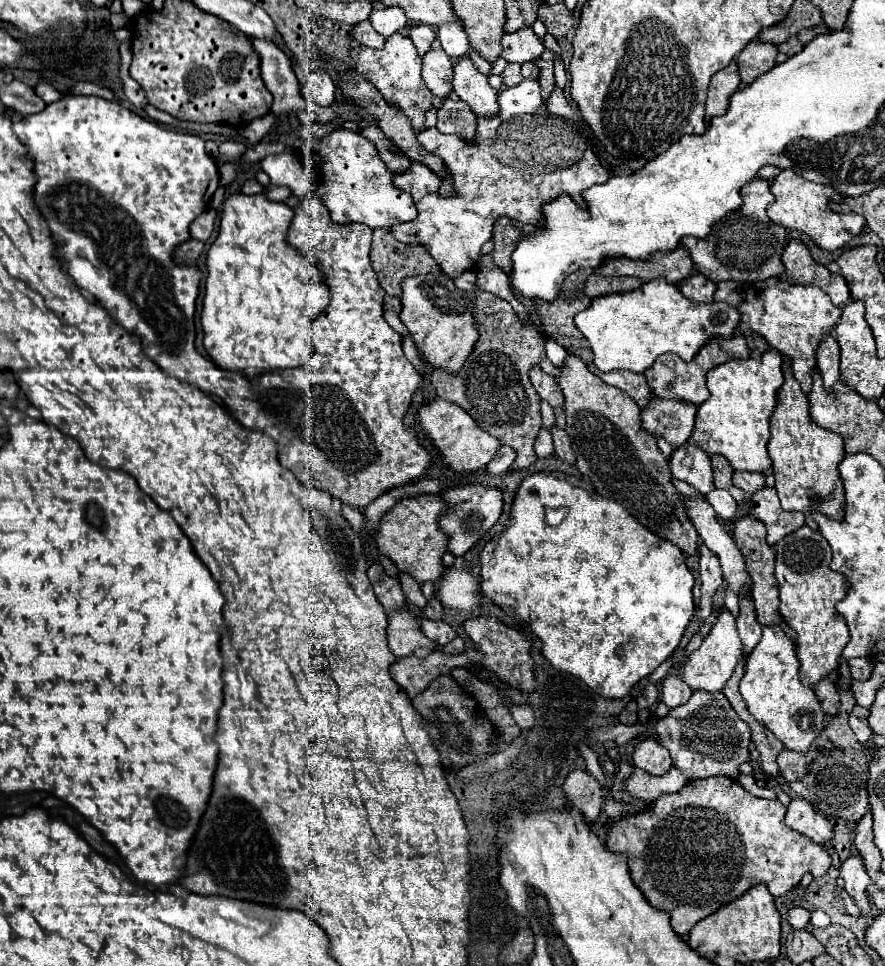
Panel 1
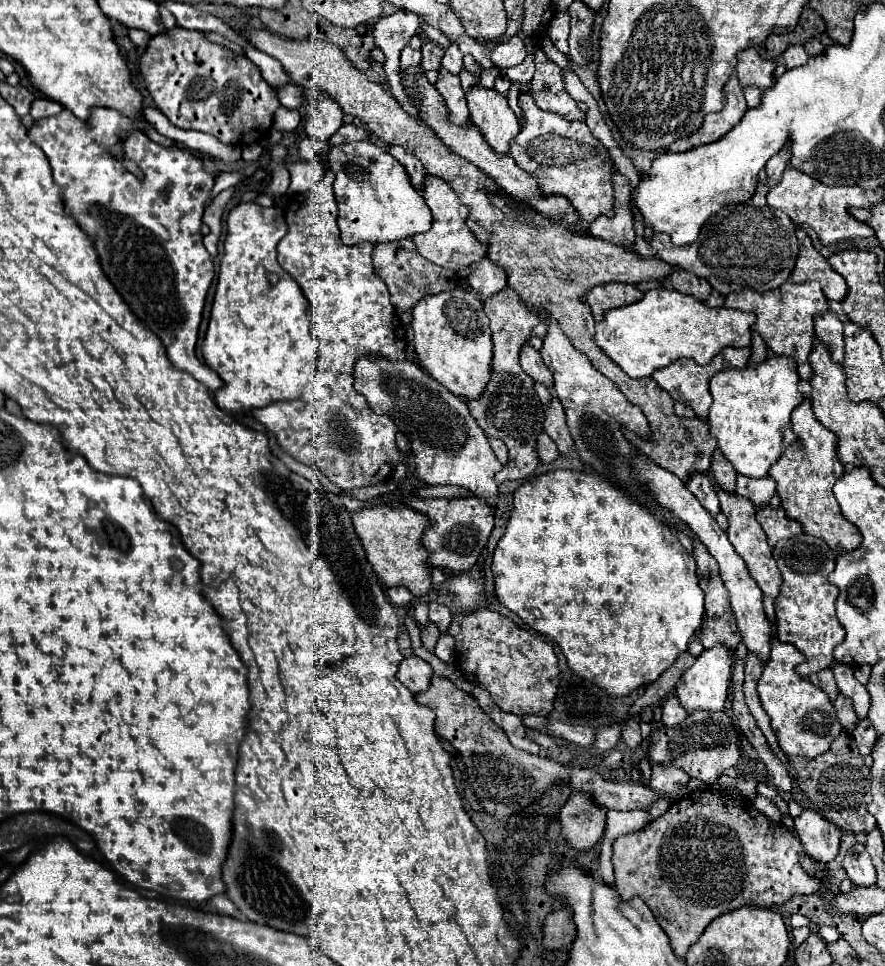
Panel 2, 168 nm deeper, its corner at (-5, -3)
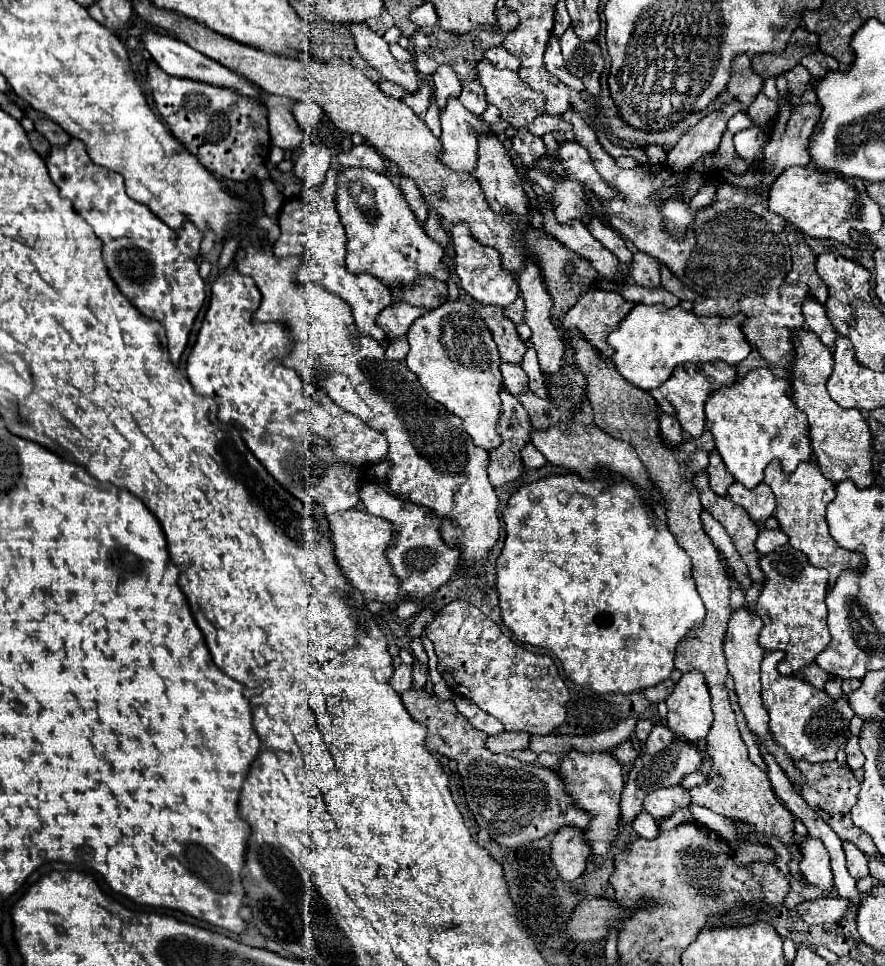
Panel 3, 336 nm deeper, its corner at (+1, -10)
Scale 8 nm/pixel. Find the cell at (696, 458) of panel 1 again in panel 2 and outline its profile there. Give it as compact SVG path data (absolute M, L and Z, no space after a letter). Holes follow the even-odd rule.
M695 473L687 479L687 489L701 501L705 509L711 511L711 515L717 515L719 511L719 499L715 489L715 479L711 473Z

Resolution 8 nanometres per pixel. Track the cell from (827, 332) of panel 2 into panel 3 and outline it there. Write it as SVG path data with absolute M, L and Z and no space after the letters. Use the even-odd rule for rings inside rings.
M813 296L807 298L807 302L803 304L803 316L805 316L805 324L807 328L811 328L813 332L817 332L817 336L821 338L821 342L829 348L833 348L833 342L837 338L837 332L833 330L829 318L827 318L827 310L823 304L819 304Z

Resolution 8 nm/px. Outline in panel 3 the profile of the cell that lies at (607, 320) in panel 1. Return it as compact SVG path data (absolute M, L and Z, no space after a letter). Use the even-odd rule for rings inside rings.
M635 304L625 322L621 322L621 326L609 334L609 344L615 348L613 364L625 380L647 392L661 386L671 376L671 372L685 362L713 364L717 360L723 360L729 366L737 366L751 352L751 346L741 332L743 320L743 312L721 318L695 316L681 306L665 308L663 304Z

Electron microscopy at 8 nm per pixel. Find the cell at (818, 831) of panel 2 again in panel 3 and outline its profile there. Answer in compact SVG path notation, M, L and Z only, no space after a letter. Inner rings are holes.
M807 838L801 844L803 860L801 860L801 872L805 880L813 886L819 886L821 890L831 892L833 890L833 874L829 864L829 852L817 838Z

